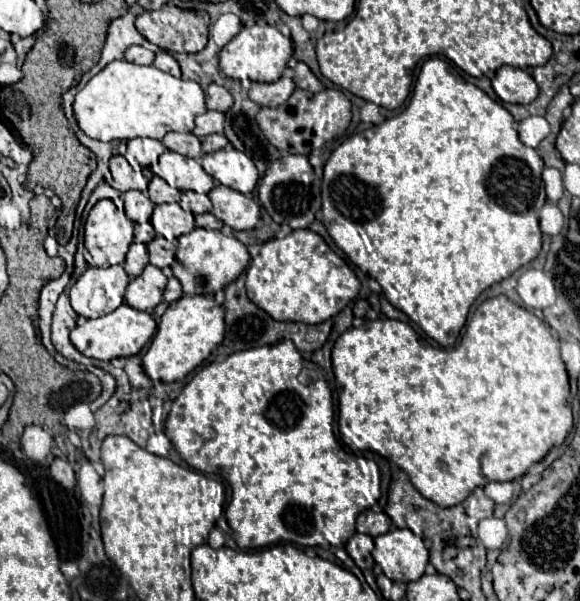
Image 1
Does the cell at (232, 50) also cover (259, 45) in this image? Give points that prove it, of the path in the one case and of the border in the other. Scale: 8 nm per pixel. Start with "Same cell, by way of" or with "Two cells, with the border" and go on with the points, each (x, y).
Same cell, by way of (245, 39)

